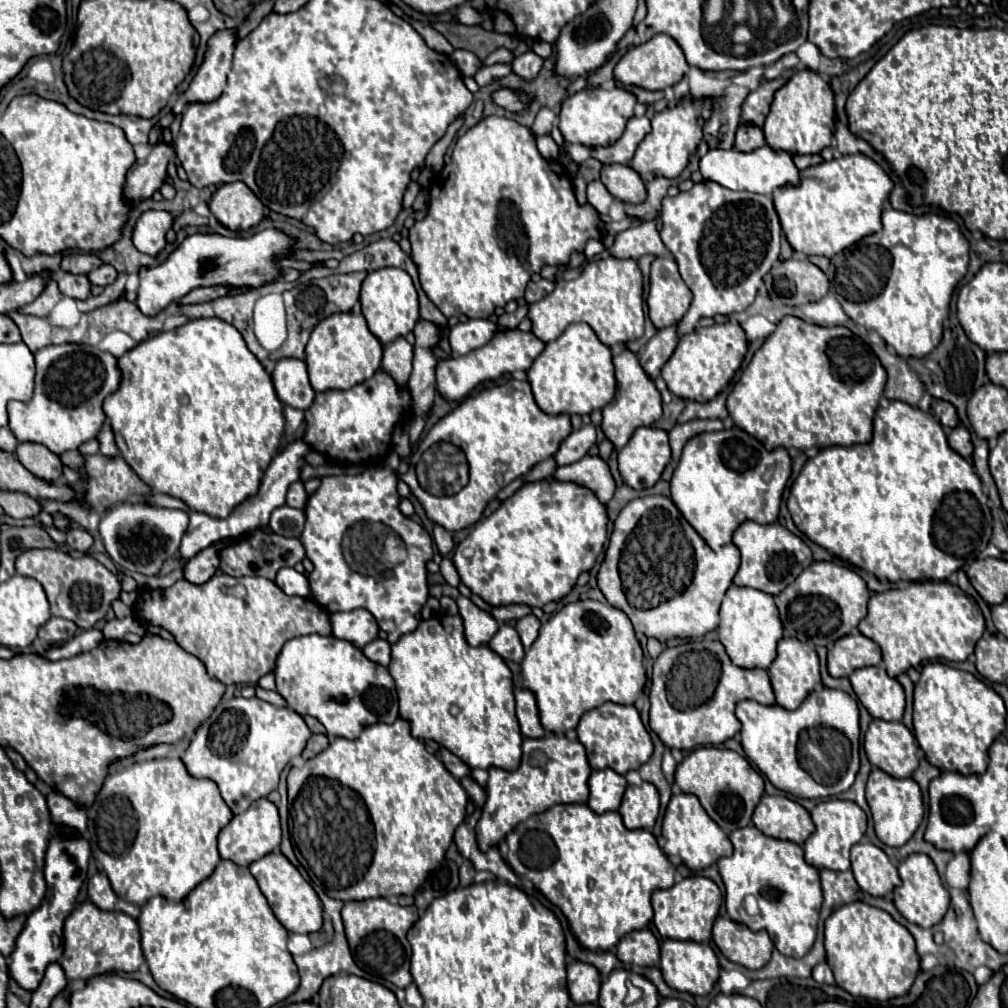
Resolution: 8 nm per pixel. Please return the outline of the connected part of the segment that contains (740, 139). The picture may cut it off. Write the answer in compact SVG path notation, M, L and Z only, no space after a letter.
M745 122L739 124L737 128L737 138L735 138L735 148L741 152L751 152L759 146L765 144L763 130L759 126L745 126Z

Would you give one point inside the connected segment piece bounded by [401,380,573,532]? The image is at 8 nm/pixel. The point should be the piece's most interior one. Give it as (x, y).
(503, 433)

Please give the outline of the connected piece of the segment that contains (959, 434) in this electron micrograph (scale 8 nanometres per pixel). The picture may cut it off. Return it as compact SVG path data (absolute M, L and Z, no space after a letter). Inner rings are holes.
M955 426L949 434L947 434L947 442L953 450L957 450L967 462L971 462L971 454L973 454L973 446L971 446L971 436L967 432L965 426Z

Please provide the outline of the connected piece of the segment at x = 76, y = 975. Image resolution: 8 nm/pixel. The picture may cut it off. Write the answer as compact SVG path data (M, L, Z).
M89 900L79 904L69 914L69 918L65 920L63 938L63 956L59 958L59 964L63 966L69 982L89 980L91 976L105 974L111 970L135 972L145 962L137 922L125 912L103 912Z

